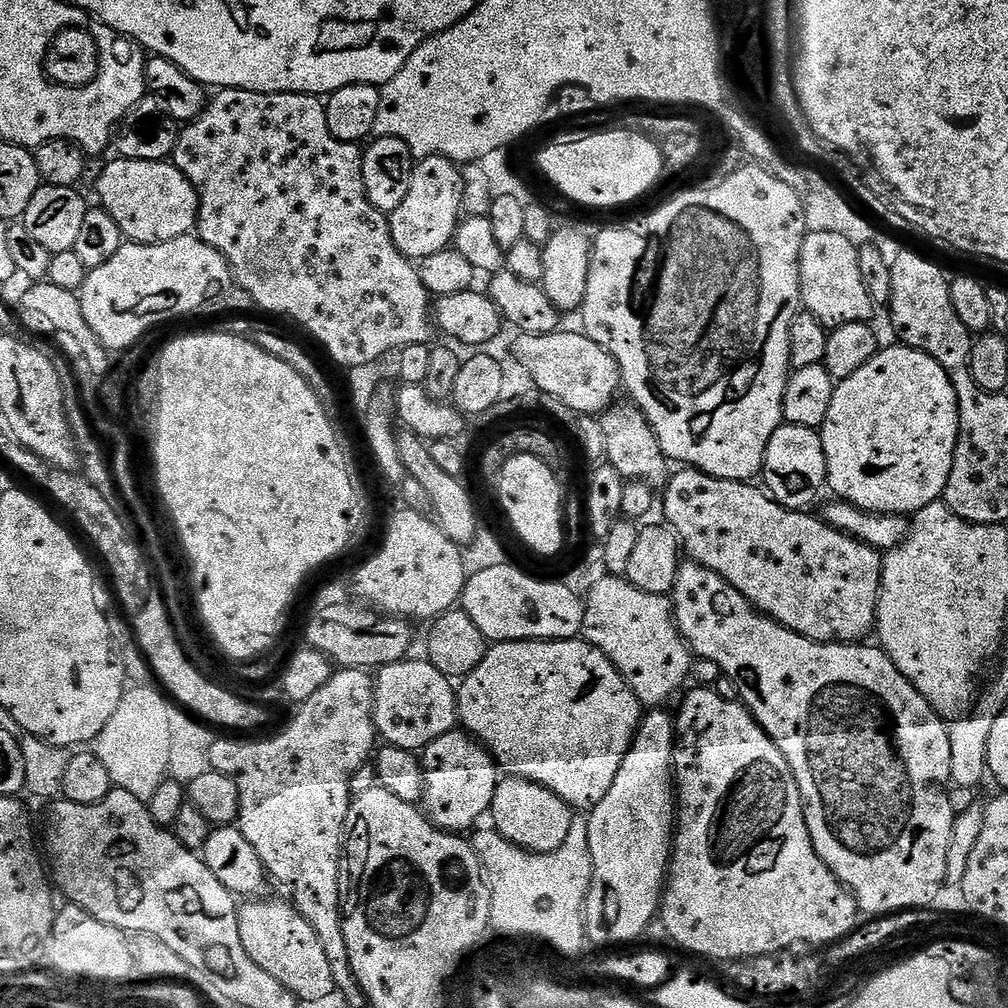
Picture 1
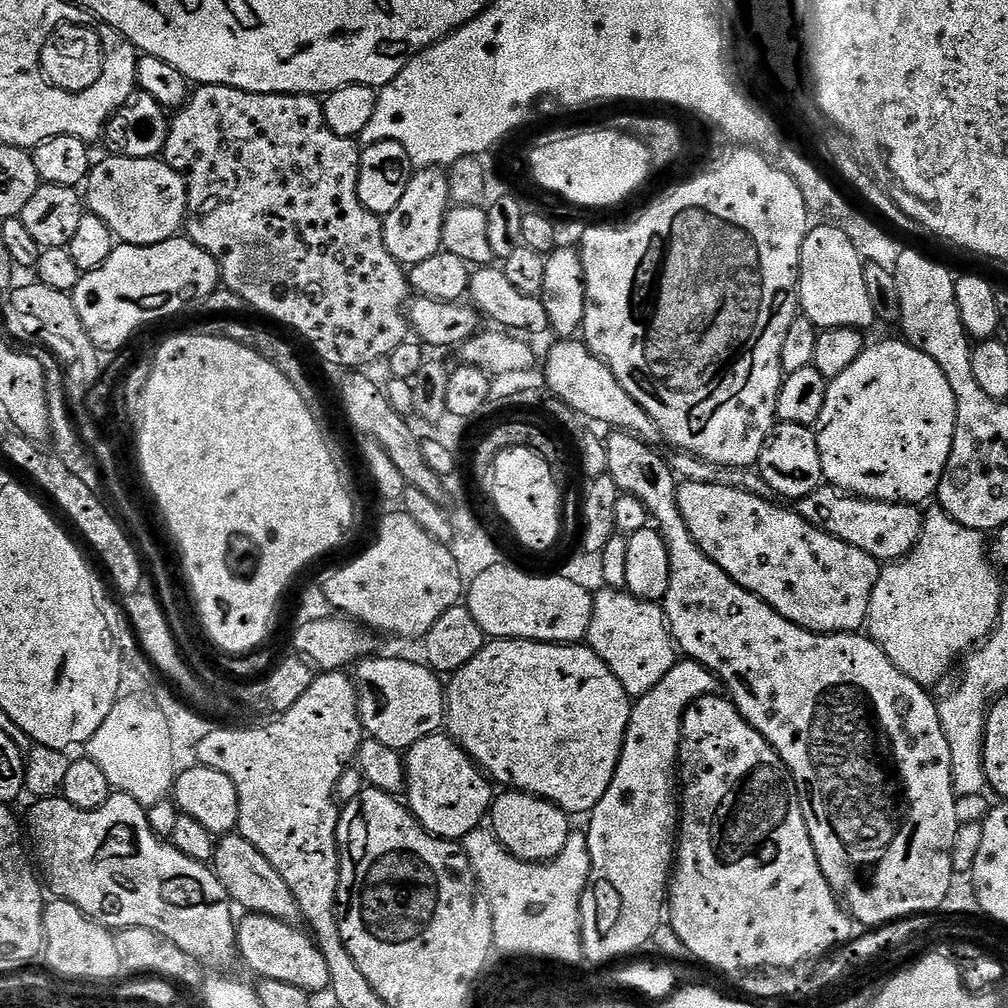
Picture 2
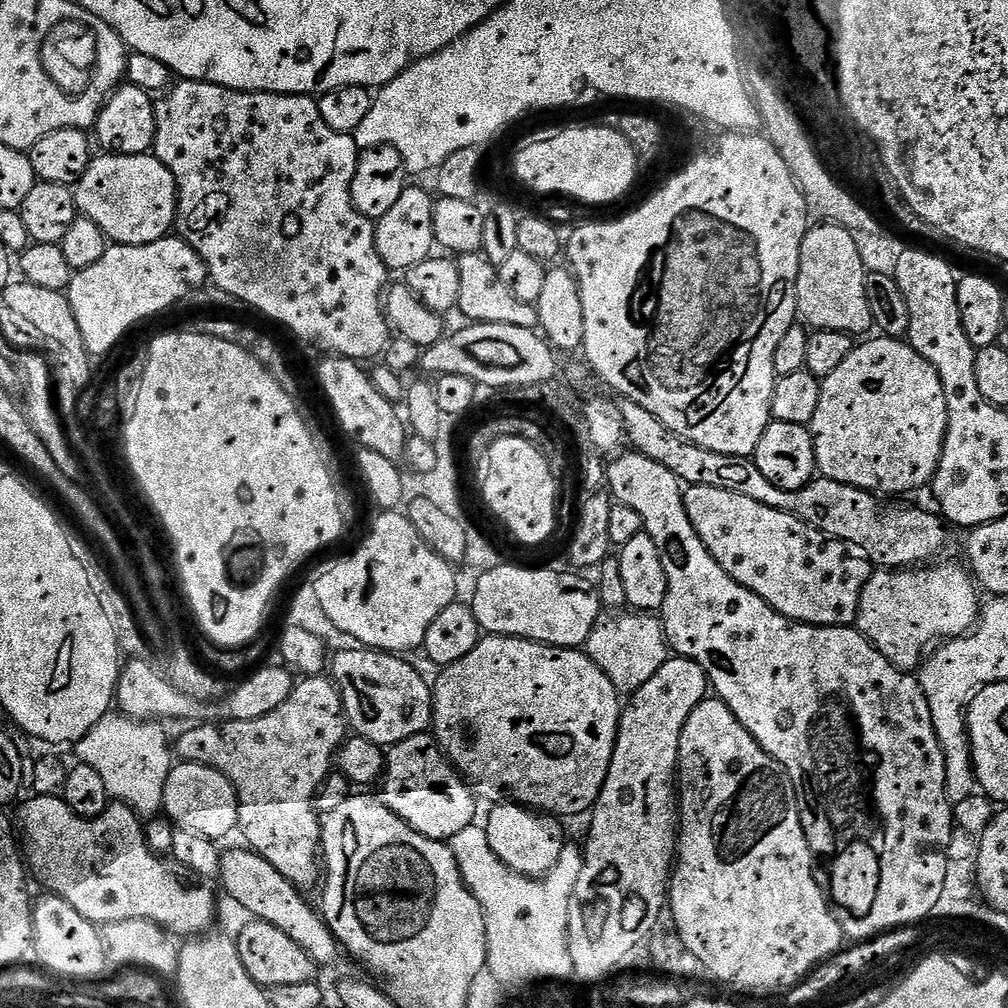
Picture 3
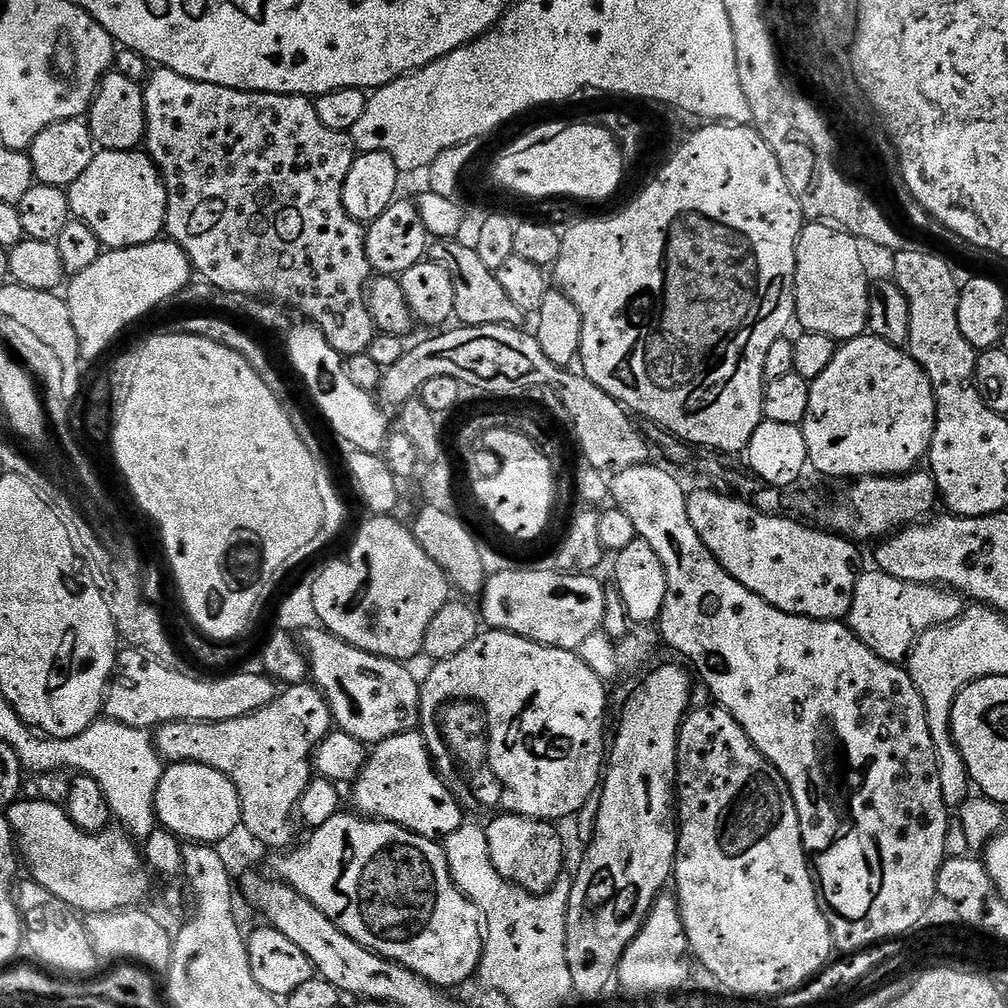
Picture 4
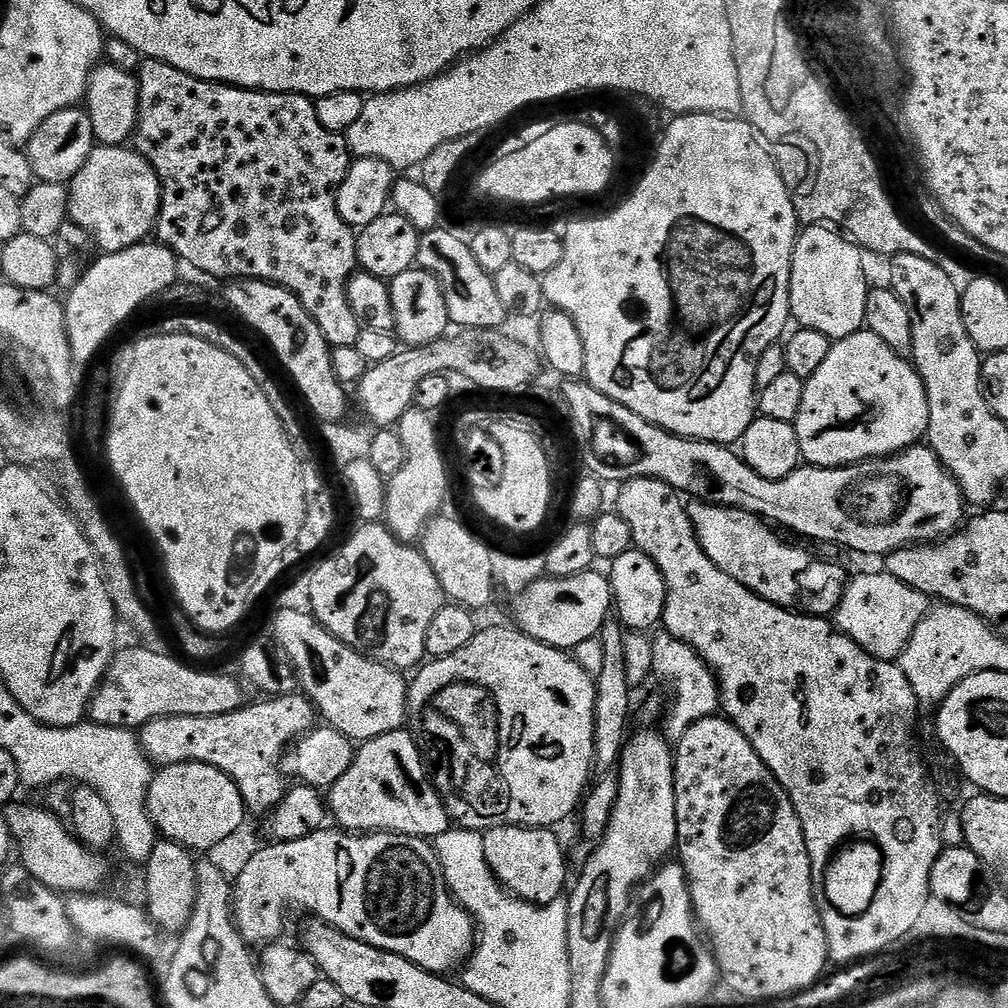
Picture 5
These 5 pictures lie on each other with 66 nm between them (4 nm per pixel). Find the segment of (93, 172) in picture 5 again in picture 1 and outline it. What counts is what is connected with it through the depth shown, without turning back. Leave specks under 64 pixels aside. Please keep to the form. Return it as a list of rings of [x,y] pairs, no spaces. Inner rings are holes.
[[[112,158],[108,165],[99,169],[99,179],[95,181],[94,187],[100,195],[98,200],[99,207],[110,214],[110,218],[114,218],[114,222],[118,222],[121,237],[127,238],[134,244],[154,244],[162,240],[173,240],[179,236],[189,235],[195,229],[196,219],[198,218],[198,210],[200,209],[200,195],[194,190],[194,186],[186,178],[186,174],[182,170],[178,170],[176,165],[163,160],[125,160],[123,158]]]

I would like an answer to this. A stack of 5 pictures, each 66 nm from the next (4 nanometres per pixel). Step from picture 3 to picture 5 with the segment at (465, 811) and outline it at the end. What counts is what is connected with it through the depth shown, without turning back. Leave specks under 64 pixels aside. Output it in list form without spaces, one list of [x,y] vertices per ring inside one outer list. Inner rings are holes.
[[[401,730],[382,734],[373,740],[363,741],[355,749],[350,768],[338,782],[334,782],[326,792],[326,803],[331,819],[337,820],[343,831],[353,834],[370,832],[397,832],[403,836],[419,836],[435,838],[447,832],[450,827],[450,817],[443,799],[436,791],[435,783],[430,779],[430,772],[424,769],[420,761],[422,749],[416,743],[416,737],[411,731]]]

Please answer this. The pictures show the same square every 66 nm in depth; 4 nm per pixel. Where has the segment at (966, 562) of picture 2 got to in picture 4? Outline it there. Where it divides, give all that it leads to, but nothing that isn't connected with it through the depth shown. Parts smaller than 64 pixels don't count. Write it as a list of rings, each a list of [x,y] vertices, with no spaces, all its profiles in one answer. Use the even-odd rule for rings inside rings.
[[[879,570],[871,571],[861,571],[857,575],[852,608],[848,611],[846,623],[865,646],[874,650],[874,654],[886,662],[900,664],[907,661],[908,656],[912,653],[912,647],[916,644],[917,636],[921,636],[926,630],[939,624],[951,624],[964,613],[965,601],[957,593],[943,586],[902,582],[902,578],[894,578]]]

